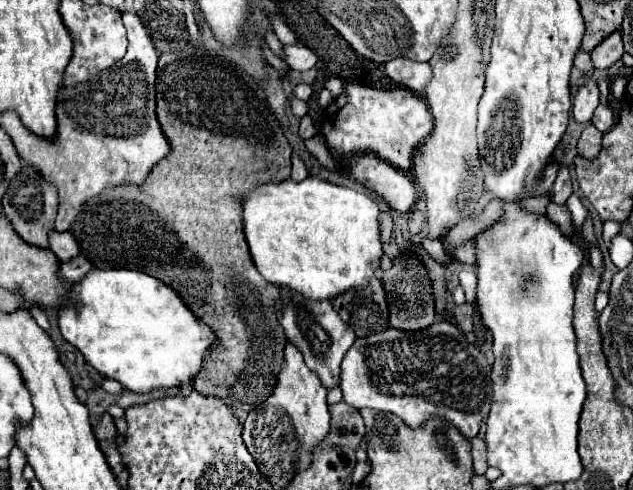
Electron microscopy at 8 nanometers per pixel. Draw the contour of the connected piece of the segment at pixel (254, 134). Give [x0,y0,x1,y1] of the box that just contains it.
[71,41,291,407]

